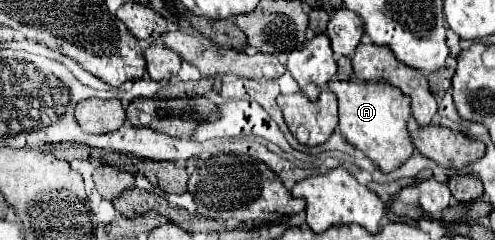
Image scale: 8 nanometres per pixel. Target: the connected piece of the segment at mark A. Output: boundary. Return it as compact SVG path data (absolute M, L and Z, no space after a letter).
M330 80L328 88L338 96L338 116L340 132L344 138L362 150L382 172L392 172L414 152L410 134L406 130L406 120L410 116L410 96L390 82L358 82L358 80Z

